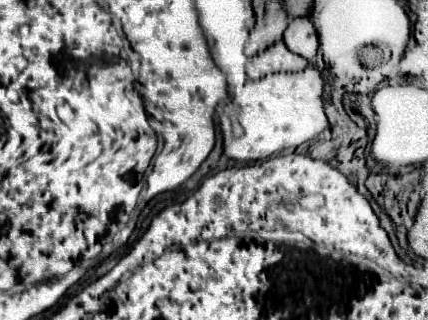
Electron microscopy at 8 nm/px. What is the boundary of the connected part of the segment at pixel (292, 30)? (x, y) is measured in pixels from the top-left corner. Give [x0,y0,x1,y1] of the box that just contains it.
[283,17,317,61]

